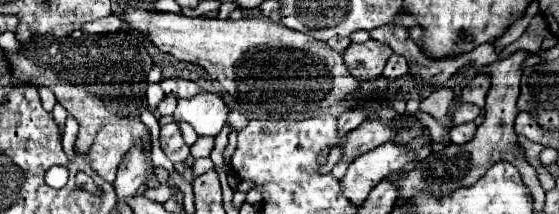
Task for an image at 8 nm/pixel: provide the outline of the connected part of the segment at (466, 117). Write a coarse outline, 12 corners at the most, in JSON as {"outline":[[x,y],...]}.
{"outline":[[460,104],[452,112],[454,124],[472,122],[480,108]]}

